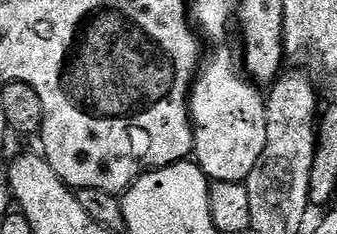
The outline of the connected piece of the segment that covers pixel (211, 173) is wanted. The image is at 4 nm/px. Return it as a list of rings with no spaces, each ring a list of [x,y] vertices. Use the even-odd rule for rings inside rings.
[[[217,47],[206,54],[203,66],[198,70],[197,78],[189,92],[189,117],[193,120],[193,153],[192,158],[203,169],[205,176],[214,183],[231,181],[244,183],[246,177],[255,169],[255,161],[267,145],[267,113],[265,112],[265,95],[257,92],[258,88],[240,70],[239,59],[233,56],[229,47]]]

